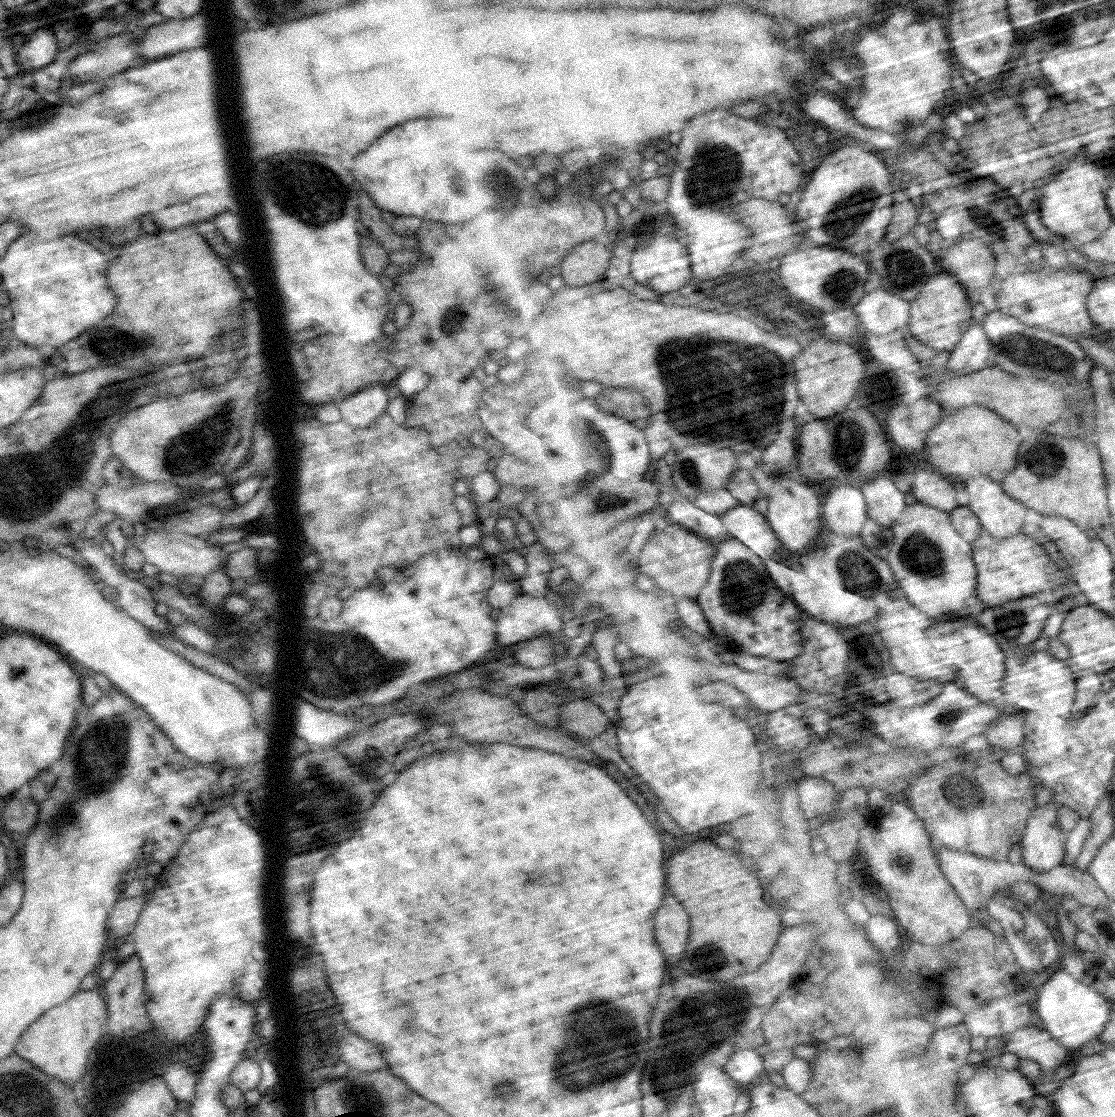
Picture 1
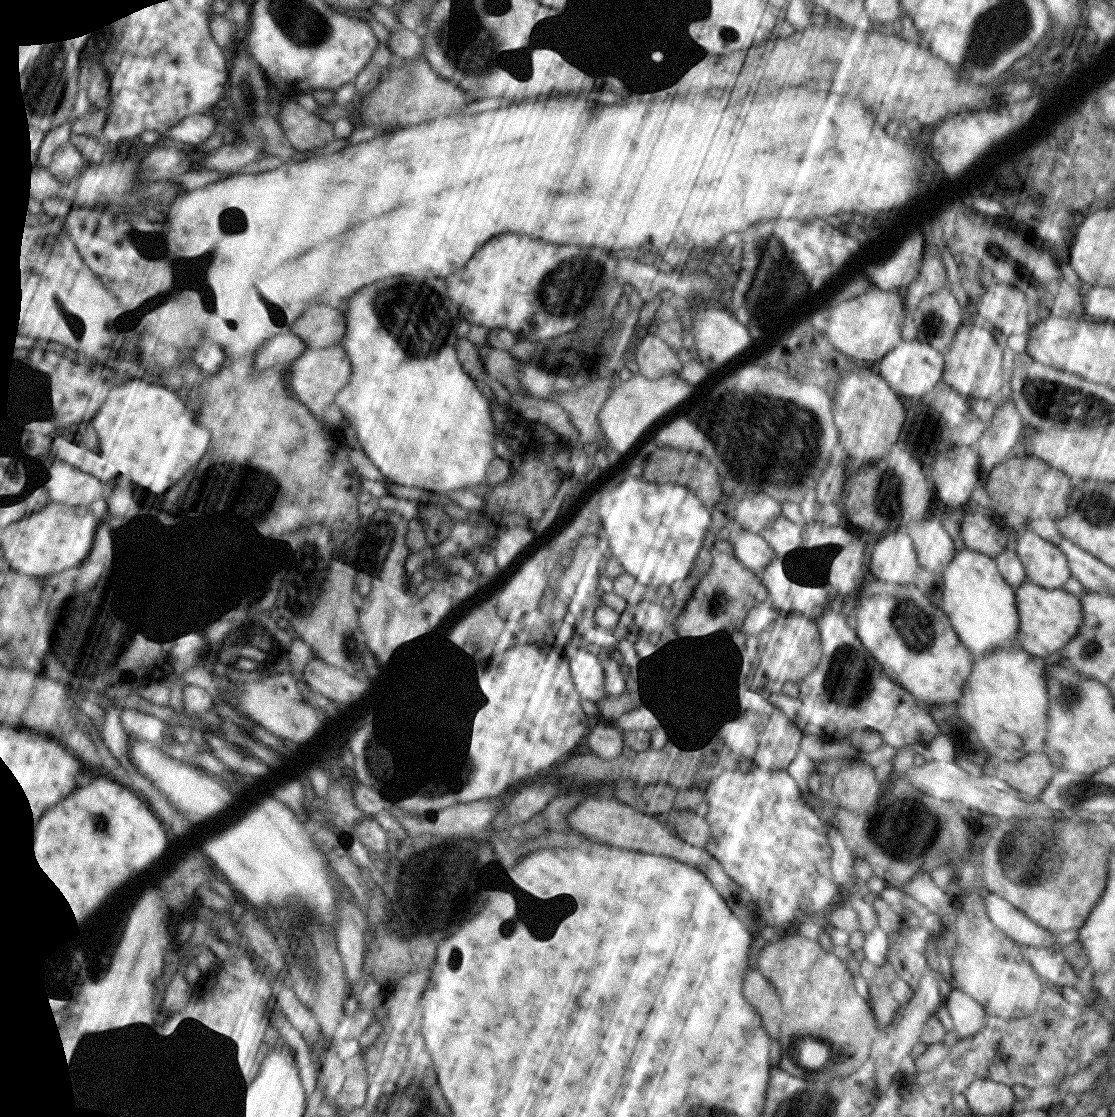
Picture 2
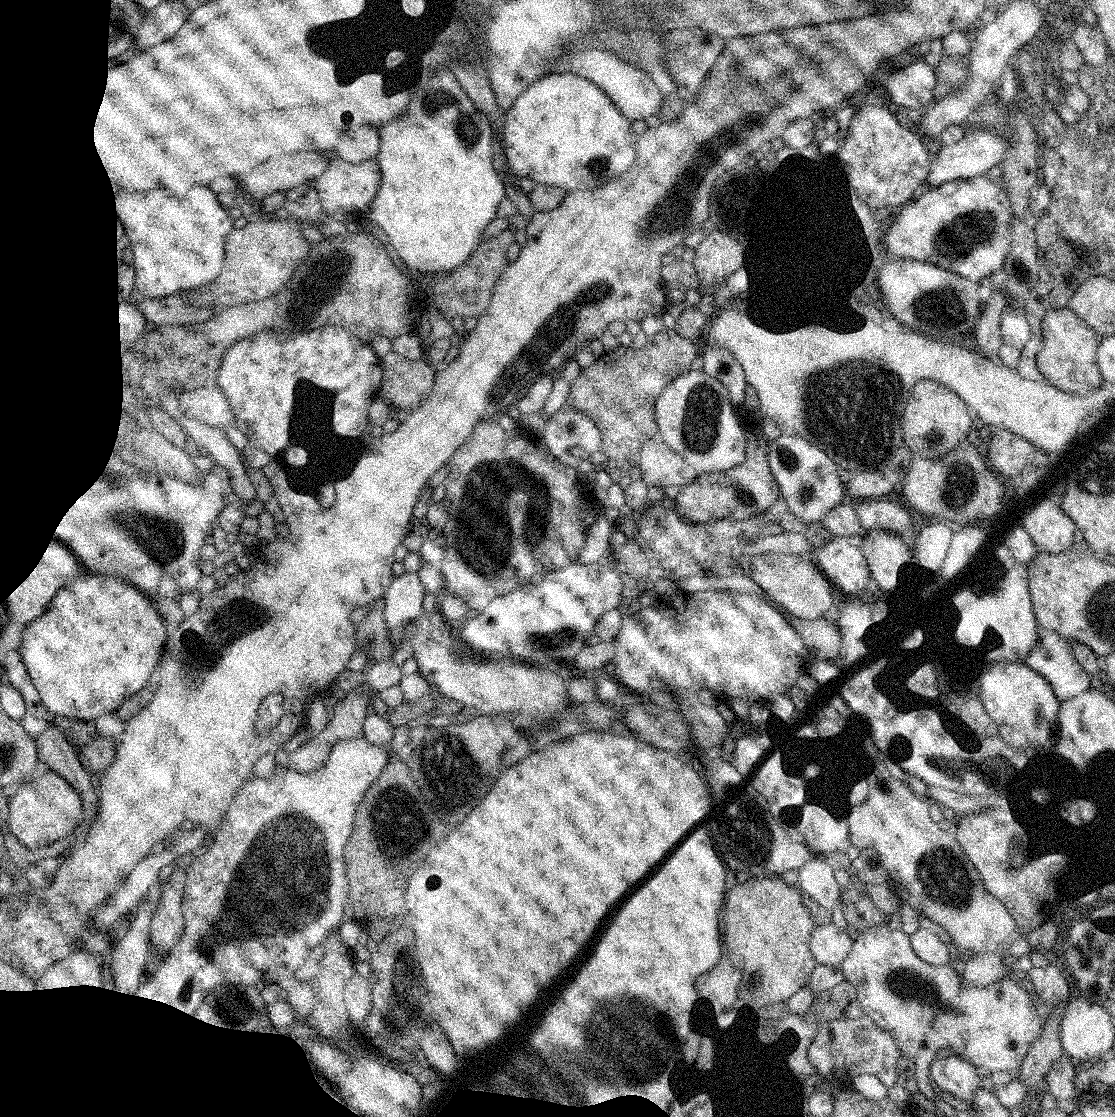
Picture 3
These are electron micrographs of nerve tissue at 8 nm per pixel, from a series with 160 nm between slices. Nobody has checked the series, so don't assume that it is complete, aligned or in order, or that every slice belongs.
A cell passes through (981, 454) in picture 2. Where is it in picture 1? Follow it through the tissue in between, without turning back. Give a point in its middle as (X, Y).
(970, 354)

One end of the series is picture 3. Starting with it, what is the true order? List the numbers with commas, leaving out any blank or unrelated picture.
3, 1, 2

